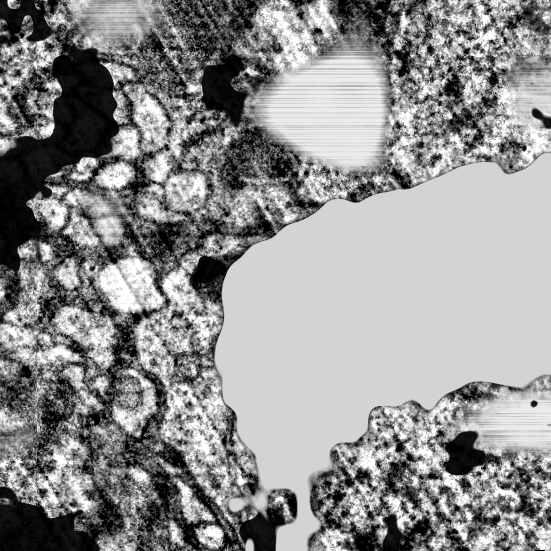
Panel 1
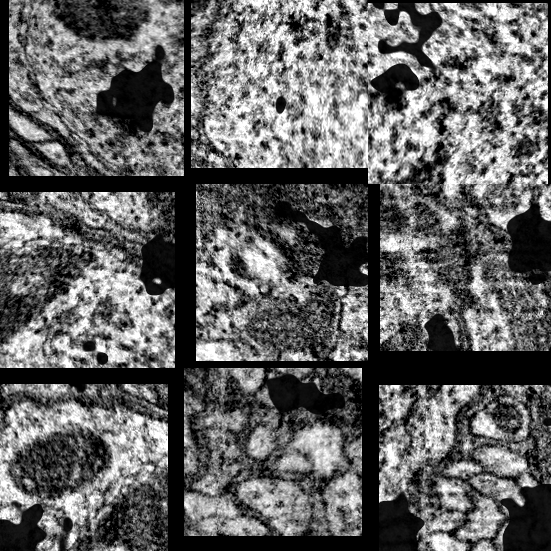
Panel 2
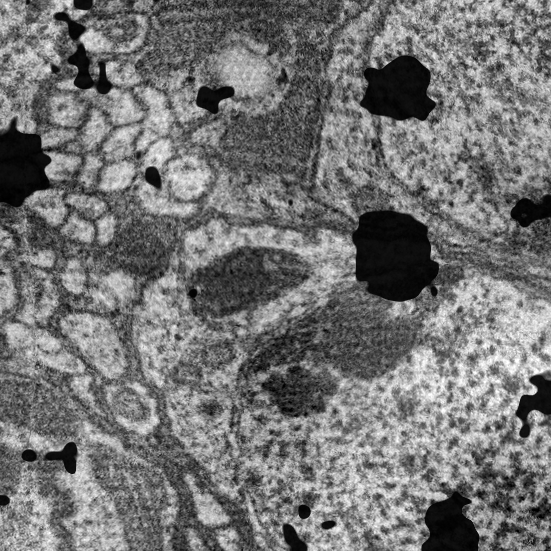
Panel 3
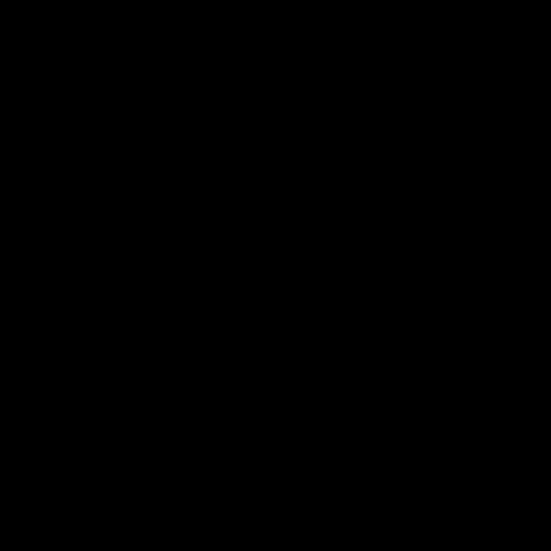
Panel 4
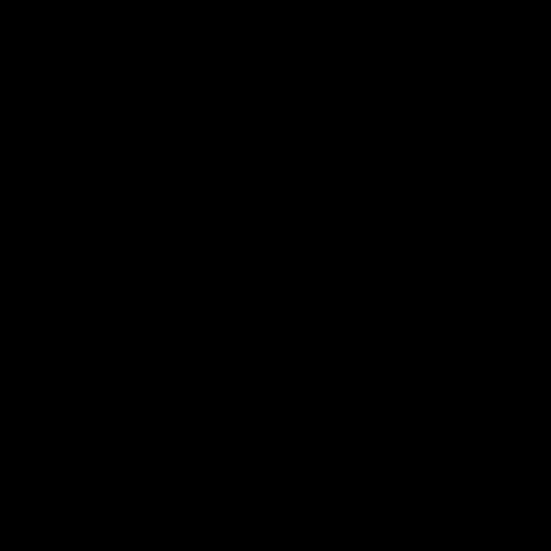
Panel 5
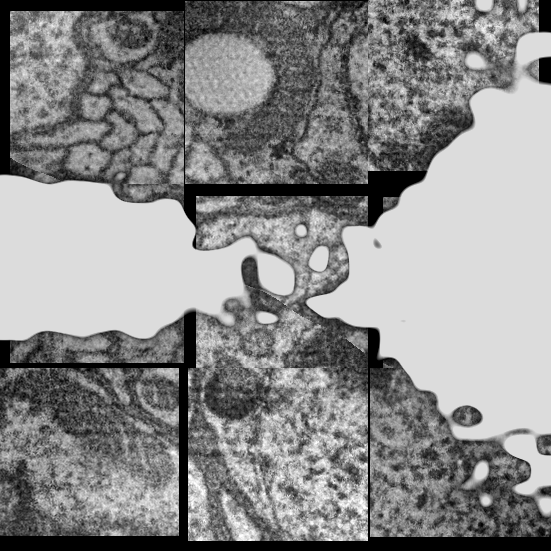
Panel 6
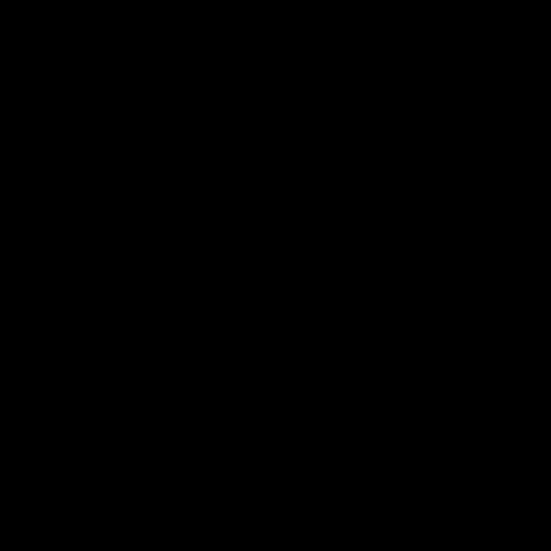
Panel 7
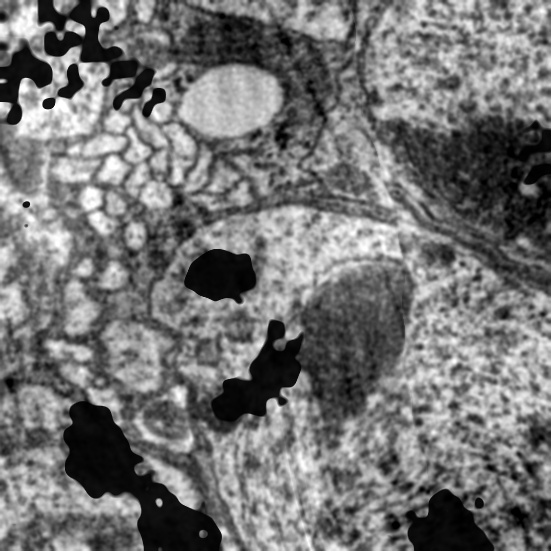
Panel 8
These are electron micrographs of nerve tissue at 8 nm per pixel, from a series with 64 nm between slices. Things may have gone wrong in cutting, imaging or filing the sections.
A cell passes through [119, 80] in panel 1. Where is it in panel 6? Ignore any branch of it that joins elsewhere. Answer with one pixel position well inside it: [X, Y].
[140, 84]

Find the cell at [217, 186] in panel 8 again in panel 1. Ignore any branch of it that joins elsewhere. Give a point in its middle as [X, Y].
[185, 192]

